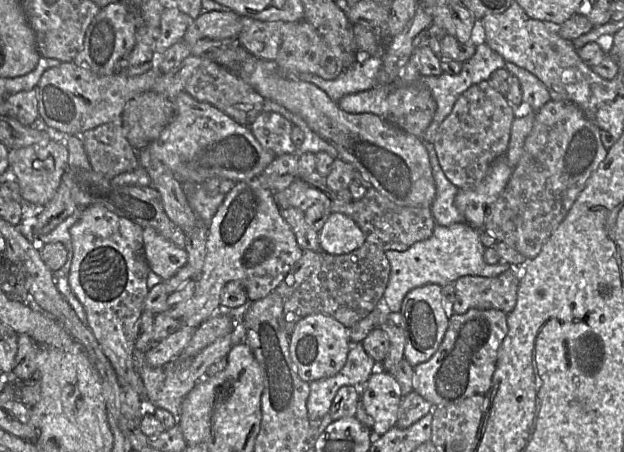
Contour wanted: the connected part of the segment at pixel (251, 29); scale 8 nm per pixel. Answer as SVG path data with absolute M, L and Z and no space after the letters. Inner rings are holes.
M242 17L238 43L259 59L273 61L281 45L281 21L260 21Z

